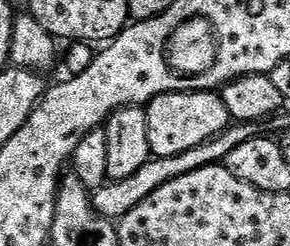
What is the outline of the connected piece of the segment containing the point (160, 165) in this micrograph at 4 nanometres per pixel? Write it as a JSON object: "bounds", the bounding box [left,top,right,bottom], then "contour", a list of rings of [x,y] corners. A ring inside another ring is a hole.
{"bounds":[91,123,258,223],"contour":[[[232,123],[228,128],[223,129],[217,137],[210,138],[206,143],[198,147],[190,147],[190,151],[182,151],[182,155],[166,155],[165,157],[153,157],[147,161],[139,171],[134,171],[130,179],[118,179],[117,181],[108,181],[101,189],[91,190],[92,206],[98,211],[98,215],[108,218],[109,221],[116,223],[120,218],[130,215],[142,199],[154,195],[158,187],[170,183],[170,179],[178,179],[178,175],[190,175],[190,171],[198,171],[198,167],[210,167],[227,162],[230,151],[234,147],[242,147],[251,137],[257,136],[258,129],[252,123]]]}

